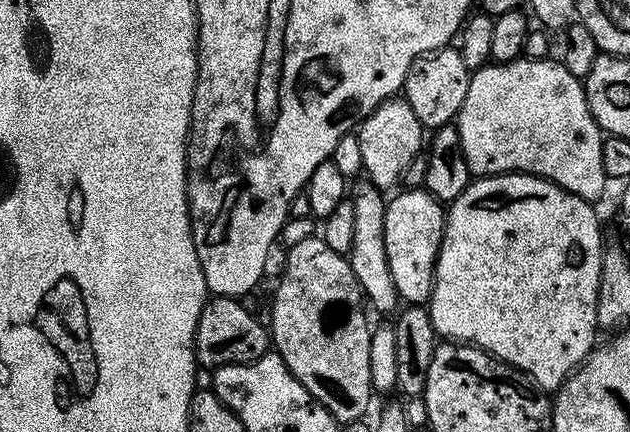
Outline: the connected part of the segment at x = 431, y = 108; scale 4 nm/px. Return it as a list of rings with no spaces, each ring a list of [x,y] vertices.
[[[448,45],[437,51],[428,51],[411,62],[402,94],[424,128],[438,129],[448,126],[458,116],[461,105],[465,105],[465,93],[469,93],[471,77],[472,72],[468,71],[461,53],[454,46]]]

